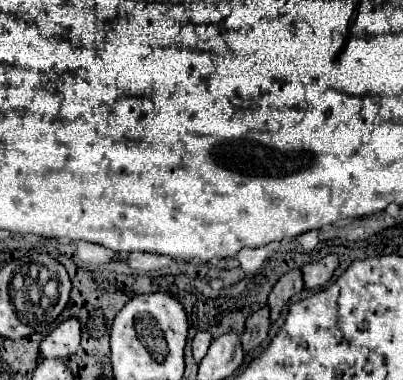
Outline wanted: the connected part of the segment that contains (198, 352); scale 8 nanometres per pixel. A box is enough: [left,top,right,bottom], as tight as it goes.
[193,331,211,363]

